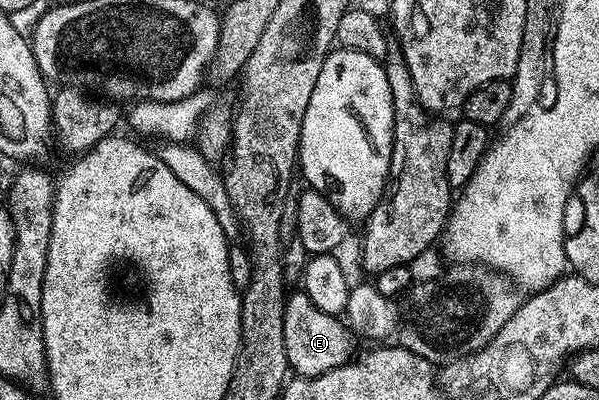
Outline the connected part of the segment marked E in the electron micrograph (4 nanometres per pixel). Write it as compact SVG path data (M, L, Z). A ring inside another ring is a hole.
M298 292L292 298L290 295L286 299L283 327L285 328L287 365L298 377L321 376L333 368L346 366L348 362L352 361L354 354L351 353L355 350L356 342L352 331L336 315L317 308L307 293Z

